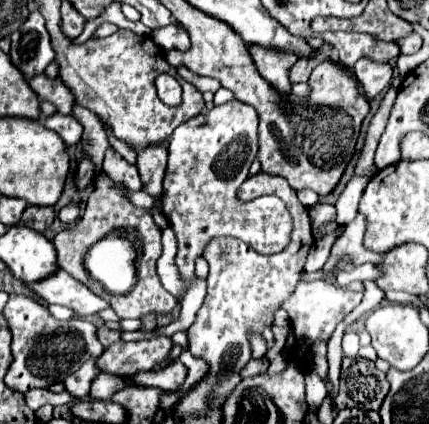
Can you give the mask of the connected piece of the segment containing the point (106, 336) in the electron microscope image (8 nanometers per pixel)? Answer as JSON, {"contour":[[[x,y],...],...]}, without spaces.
{"contour":[[[98,327],[96,333],[98,333],[98,339],[100,339],[100,343],[102,343],[104,349],[108,349],[112,343],[120,341],[120,335],[122,335],[122,331],[112,331],[108,327]]]}

